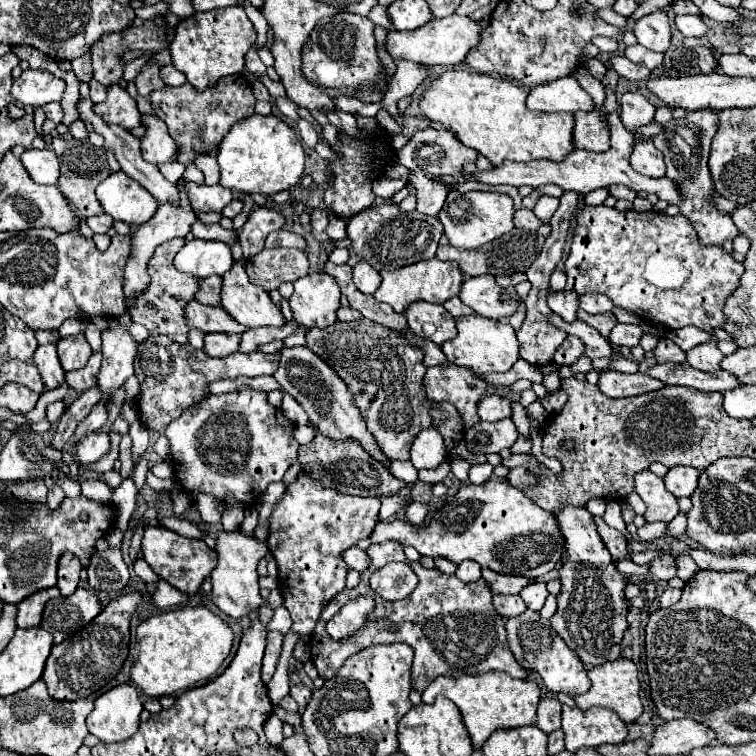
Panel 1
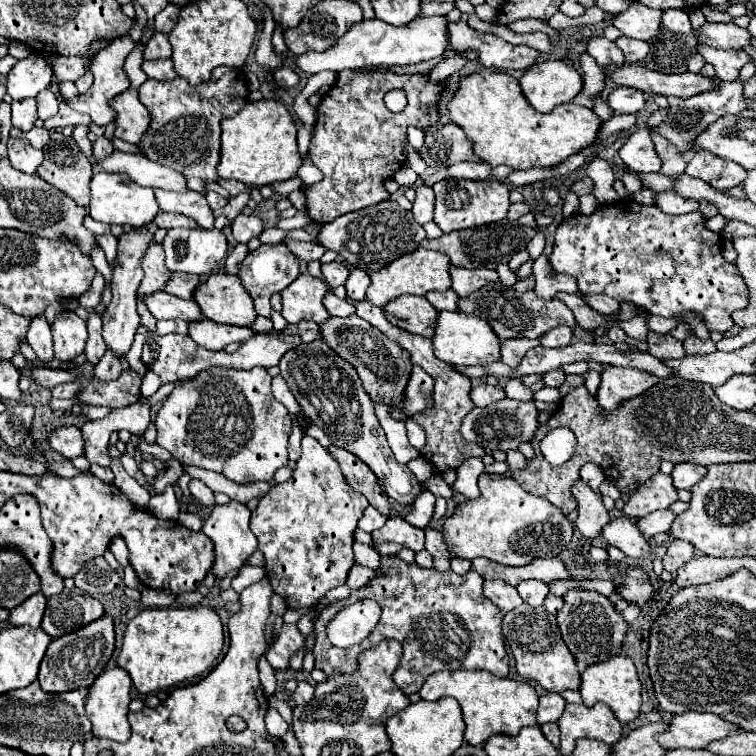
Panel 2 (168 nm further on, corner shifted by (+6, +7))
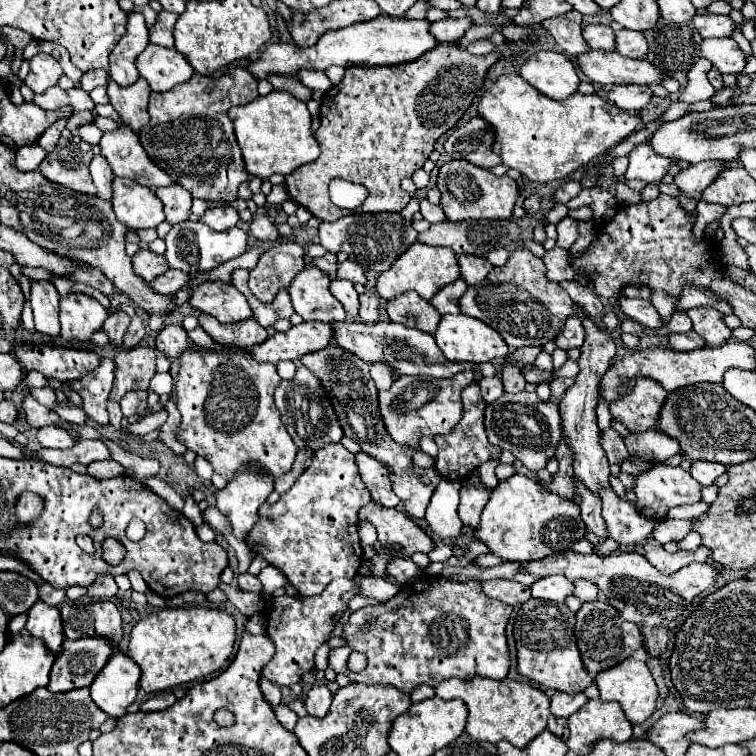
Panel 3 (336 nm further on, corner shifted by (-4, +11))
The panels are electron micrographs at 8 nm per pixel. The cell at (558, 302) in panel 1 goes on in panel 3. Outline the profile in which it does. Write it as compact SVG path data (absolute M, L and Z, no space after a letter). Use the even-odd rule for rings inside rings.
M554 247L554 249L546 251L546 255L542 257L542 261L546 265L546 277L550 281L556 281L556 283L560 283L560 281L578 281L580 285L586 285L588 279L568 265L566 253L568 251L560 249L560 247Z

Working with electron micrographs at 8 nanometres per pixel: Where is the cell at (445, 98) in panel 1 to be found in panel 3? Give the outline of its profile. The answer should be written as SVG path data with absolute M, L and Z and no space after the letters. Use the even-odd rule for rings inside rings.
M500 75L490 91L486 91L478 103L478 115L492 125L494 129L494 145L492 151L500 155L502 163L506 167L518 169L522 175L526 175L530 181L546 183L552 179L562 179L568 173L576 171L578 167L592 161L596 155L608 151L612 145L626 139L638 125L638 115L628 115L626 111L614 107L612 103L606 103L600 95L582 95L574 93L566 101L554 101L546 95L538 93L528 81L524 81L520 75Z

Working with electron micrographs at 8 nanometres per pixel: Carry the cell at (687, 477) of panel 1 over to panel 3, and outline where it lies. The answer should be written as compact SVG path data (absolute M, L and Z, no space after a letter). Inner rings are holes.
M696 461L690 467L690 475L704 487L712 485L714 479L718 479L724 471L726 471L726 467L722 463L708 463L708 461L704 461L704 463Z

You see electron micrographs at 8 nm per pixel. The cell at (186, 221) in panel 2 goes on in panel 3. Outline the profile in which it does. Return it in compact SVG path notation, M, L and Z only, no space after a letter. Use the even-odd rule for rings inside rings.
M178 183L176 185L170 185L170 187L156 189L156 195L164 203L166 221L170 225L176 225L176 223L182 223L182 221L188 221L190 219L192 195L186 189L182 189Z

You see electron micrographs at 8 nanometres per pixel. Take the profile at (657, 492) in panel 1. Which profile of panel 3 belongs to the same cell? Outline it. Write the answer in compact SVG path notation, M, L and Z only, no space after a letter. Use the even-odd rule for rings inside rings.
M654 465L636 477L636 509L650 519L664 519L666 511L676 505L700 501L698 481L682 467Z

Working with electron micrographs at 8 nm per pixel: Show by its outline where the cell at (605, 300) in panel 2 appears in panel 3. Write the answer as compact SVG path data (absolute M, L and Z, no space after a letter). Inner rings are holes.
M620 297L620 299L618 299L618 311L620 311L624 317L634 319L636 323L644 325L646 329L662 327L662 319L660 319L658 311L654 309L654 305L652 305L650 301Z

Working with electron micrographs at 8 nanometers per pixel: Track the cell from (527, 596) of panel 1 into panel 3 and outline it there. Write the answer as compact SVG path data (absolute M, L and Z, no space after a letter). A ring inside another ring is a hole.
M552 575L552 577L536 581L530 589L532 589L532 597L536 597L536 599L562 603L572 593L574 585L572 585L572 581L568 581L562 575Z

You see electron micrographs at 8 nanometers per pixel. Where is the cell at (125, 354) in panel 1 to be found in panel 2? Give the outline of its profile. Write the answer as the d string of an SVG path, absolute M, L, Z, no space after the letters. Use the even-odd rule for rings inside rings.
M148 223L146 227L128 231L128 233L124 233L118 239L118 255L116 255L118 267L114 269L114 277L112 277L112 285L110 285L112 301L106 307L106 313L104 313L102 321L104 321L104 341L106 341L108 349L118 353L120 357L130 351L134 335L136 335L136 329L140 327L140 315L136 311L136 289L138 289L138 285L140 285L142 277L144 277L140 261L144 257L144 251L148 249L148 243L154 237L154 231L156 231L156 225Z

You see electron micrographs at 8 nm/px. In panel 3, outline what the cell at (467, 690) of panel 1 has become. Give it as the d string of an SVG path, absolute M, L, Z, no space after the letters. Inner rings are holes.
M472 677L472 679L446 679L434 687L436 695L440 699L462 699L468 707L468 723L466 723L466 733L478 741L488 741L488 743L498 743L502 739L510 741L514 747L526 747L540 731L546 729L546 721L550 717L550 699L546 697L544 691L532 687L530 683L520 683L520 681L494 681L488 677Z

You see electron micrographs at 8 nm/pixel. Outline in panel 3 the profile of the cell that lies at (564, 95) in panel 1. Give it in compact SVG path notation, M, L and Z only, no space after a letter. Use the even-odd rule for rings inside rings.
M540 51L532 55L520 69L520 75L542 95L564 101L578 91L580 77L574 63L554 51Z

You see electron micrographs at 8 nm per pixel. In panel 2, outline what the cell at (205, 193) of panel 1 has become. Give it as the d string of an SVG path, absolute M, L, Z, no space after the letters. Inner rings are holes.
M114 149L104 161L100 161L100 167L102 171L108 173L124 173L140 187L164 189L164 191L188 191L184 177L180 173L162 167L138 153L124 153Z

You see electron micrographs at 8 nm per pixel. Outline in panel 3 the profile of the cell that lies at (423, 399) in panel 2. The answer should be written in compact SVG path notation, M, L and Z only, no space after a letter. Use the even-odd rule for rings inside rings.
M460 373L452 379L430 379L424 381L420 377L400 377L398 381L394 381L394 385L390 387L390 391L380 391L378 399L380 399L380 411L382 417L386 421L386 429L388 433L394 437L394 441L402 443L402 445L410 445L412 449L418 449L418 439L422 435L438 435L438 433L448 433L458 421L460 421L460 389L468 383L468 375Z

